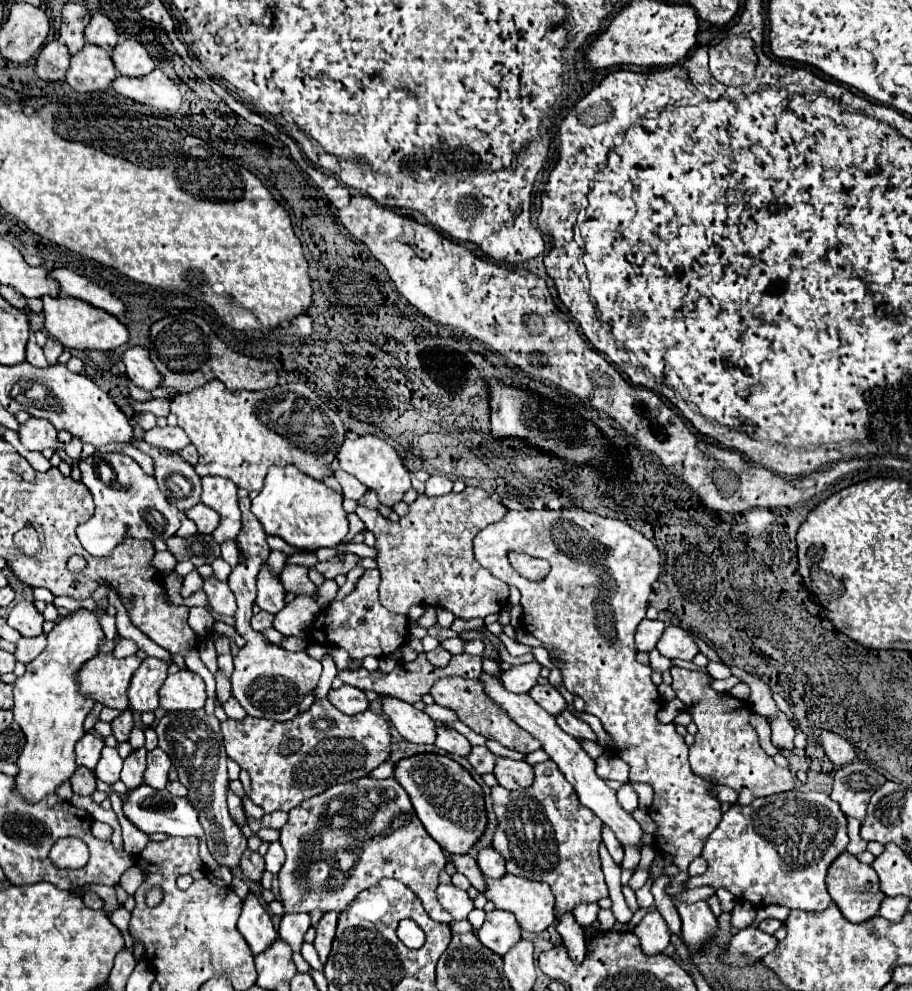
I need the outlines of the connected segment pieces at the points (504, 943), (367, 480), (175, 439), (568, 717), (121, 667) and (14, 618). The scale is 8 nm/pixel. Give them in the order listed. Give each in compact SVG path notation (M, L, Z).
M500 909L488 913L484 925L478 931L478 939L484 947L502 957L514 945L514 941L520 941L520 925L516 923L514 913L506 913Z
M372 435L356 437L356 439L346 437L340 451L336 453L336 459L340 461L340 469L354 475L366 487L374 489L380 497L380 503L386 505L386 507L394 507L396 503L400 503L402 495L412 487L408 469L404 467L402 459L394 451L394 447L388 445L384 439L378 439L378 437L372 437Z
M154 427L150 431L146 431L144 441L154 445L154 447L162 447L168 451L182 451L186 445L190 445L190 439L186 437L186 433L180 427Z
M568 709L556 715L556 723L560 725L562 731L570 733L570 735L576 737L576 739L590 739L590 741L596 741L596 735L594 735L594 731L590 729L590 725L584 723L582 719L578 719L576 715L572 715Z
M100 653L82 665L78 673L80 691L104 707L124 711L130 705L128 685L140 663L142 661L136 655L116 659L112 653Z
M20 601L12 607L8 615L10 627L14 627L22 637L38 637L42 633L42 623L44 617L38 613L34 603L30 601Z

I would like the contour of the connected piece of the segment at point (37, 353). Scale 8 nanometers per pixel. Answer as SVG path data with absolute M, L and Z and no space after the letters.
M34 339L28 341L28 347L26 347L26 359L28 359L28 363L32 363L34 367L48 367L48 365L50 365L50 363L46 361L46 357L44 357L42 347L36 345Z

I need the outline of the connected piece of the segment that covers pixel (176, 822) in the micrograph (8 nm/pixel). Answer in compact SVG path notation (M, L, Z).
M140 785L138 789L130 791L128 801L124 801L124 813L146 835L166 833L170 837L196 837L200 841L200 859L202 859L202 863L208 867L208 871L218 867L218 863L214 861L214 857L206 849L206 833L204 833L204 829L200 825L198 811L192 807L192 803L186 797L170 795L166 789L156 791L156 789L150 789L148 785Z

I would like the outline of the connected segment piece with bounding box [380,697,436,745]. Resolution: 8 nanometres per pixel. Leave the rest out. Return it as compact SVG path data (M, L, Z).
M394 697L380 699L384 715L394 723L406 741L420 745L432 745L436 741L436 723L424 711L414 709L410 703L394 701Z

